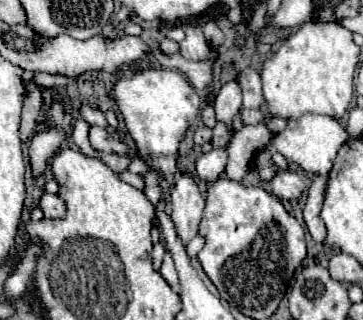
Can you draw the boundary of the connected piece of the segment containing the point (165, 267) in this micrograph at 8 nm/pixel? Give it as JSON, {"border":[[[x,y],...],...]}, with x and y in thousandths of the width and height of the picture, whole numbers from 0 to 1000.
{"border":[[[457,784],[457,797],[452,797],[452,822],[446,822],[446,834],[441,834],[441,853],[446,853],[446,866],[468,884],[468,897],[474,897],[479,909],[496,909],[490,847],[479,841],[479,816],[474,816],[474,803],[468,803],[463,784]]]}

